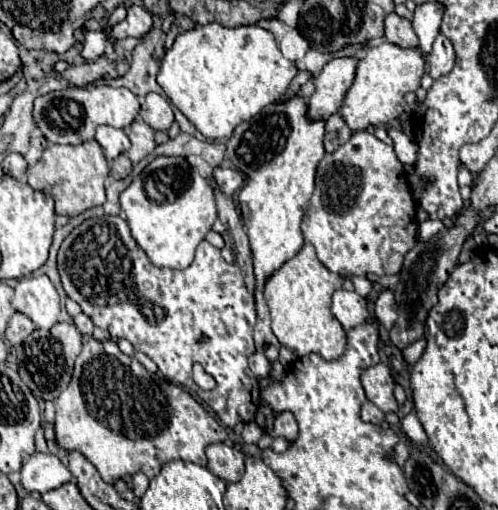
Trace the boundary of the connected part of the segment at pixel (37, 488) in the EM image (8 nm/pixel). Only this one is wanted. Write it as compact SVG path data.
M32 454L28 460L22 464L20 470L20 480L22 486L28 492L38 492L44 494L46 490L54 490L66 482L70 482L74 476L70 470L52 454Z

